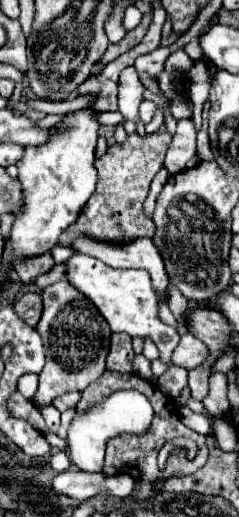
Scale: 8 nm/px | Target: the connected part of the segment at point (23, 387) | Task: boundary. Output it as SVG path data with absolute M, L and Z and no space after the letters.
M25 374L18 380L17 389L30 400L38 388L39 376L37 374Z

